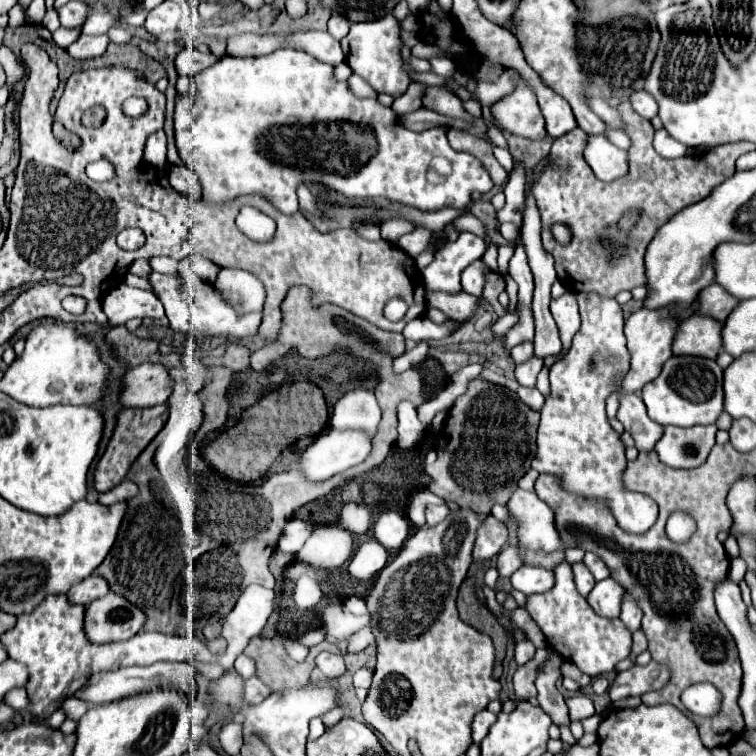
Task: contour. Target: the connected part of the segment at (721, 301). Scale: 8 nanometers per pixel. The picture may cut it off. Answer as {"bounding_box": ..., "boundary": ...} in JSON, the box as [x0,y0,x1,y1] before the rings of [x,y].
{"bounding_box":[694,283,738,321],"boundary":[[[712,283],[698,293],[698,307],[694,309],[694,313],[712,317],[716,321],[724,321],[724,317],[728,317],[730,309],[734,309],[736,303],[738,301],[734,297],[728,297],[728,293],[720,289],[720,285]]]}

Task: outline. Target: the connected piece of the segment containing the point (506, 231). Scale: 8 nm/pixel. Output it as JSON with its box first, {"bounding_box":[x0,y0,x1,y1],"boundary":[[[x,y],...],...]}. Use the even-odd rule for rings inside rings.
{"bounding_box":[499,223,519,244],"boundary":[[[504,223],[500,225],[499,231],[501,235],[511,243],[516,244],[519,238],[519,228],[512,223]]]}

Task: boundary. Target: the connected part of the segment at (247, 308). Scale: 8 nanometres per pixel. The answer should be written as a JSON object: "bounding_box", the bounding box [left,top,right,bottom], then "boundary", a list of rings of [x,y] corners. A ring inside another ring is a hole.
{"bounding_box":[214,269,264,315],"boundary":[[[220,269],[214,287],[238,315],[260,311],[264,305],[264,285],[248,271]]]}

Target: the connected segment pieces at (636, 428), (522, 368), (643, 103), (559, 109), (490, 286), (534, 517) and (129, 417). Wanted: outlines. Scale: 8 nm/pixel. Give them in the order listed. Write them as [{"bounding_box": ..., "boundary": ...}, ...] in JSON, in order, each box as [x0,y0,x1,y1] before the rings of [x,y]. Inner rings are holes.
[{"bounding_box":[618,395,662,451],"boundary":[[[624,395],[620,399],[618,409],[618,421],[624,425],[624,429],[634,437],[638,451],[648,451],[656,445],[656,441],[662,437],[662,425],[656,425],[648,413],[646,405],[638,395]]]},{"bounding_box":[516,357,542,387],"boundary":[[[532,357],[524,365],[516,365],[516,379],[522,387],[536,387],[536,377],[542,369],[542,359]]]},{"bounding_box":[630,91,658,119],"boundary":[[[636,91],[630,95],[630,103],[632,109],[642,117],[642,119],[652,119],[658,113],[658,105],[654,101],[654,97],[646,91]]]},{"bounding_box":[534,83,576,137],"boundary":[[[544,83],[534,85],[534,93],[540,105],[540,111],[546,119],[546,133],[552,137],[560,137],[576,127],[572,109],[564,97],[560,97],[556,91],[552,91]]]},{"bounding_box":[482,271,504,318],"boundary":[[[490,271],[490,277],[484,279],[484,291],[482,291],[482,297],[484,297],[492,307],[494,307],[494,311],[496,311],[499,318],[502,317],[502,313],[504,313],[504,309],[502,309],[500,303],[498,303],[498,295],[500,295],[502,291],[504,291],[502,275]]]},{"bounding_box":[508,487,562,553],"boundary":[[[518,487],[508,501],[508,509],[520,521],[520,545],[548,553],[562,547],[562,541],[554,529],[554,513],[535,492]]]},{"bounding_box":[94,405,168,493],"boundary":[[[156,405],[156,407],[148,407],[148,409],[122,409],[122,411],[118,411],[114,433],[106,445],[104,455],[100,455],[100,459],[94,467],[94,489],[98,493],[110,491],[112,487],[116,487],[126,477],[134,459],[152,441],[152,437],[162,429],[162,425],[168,417],[166,409],[168,409],[166,405]]]}]

